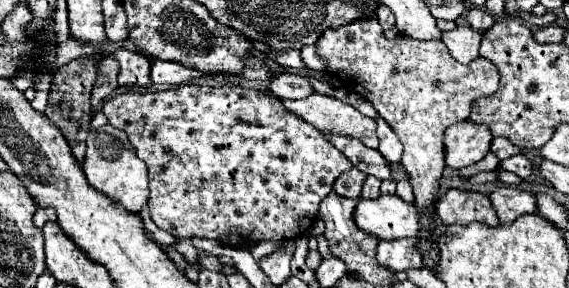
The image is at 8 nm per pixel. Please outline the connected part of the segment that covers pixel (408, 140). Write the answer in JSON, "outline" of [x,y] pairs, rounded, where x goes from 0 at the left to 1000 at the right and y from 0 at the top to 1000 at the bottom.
{"outline":[[[638,66],[617,87],[603,87],[592,108],[571,108],[564,135],[557,142],[557,163],[564,163],[564,191],[578,205],[578,253],[589,260],[599,288],[610,281],[610,309],[641,337],[663,392],[684,427],[684,441],[694,455],[701,490],[708,497],[708,552],[705,573],[719,608],[719,628],[726,642],[729,677],[729,719],[736,733],[736,830],[761,837],[761,851],[743,872],[743,927],[761,934],[772,913],[772,858],[764,844],[764,760],[761,726],[772,670],[772,622],[782,587],[782,503],[779,503],[779,462],[789,434],[824,413],[824,365],[852,330],[866,330],[877,302],[877,247],[859,219],[859,205],[835,205],[824,226],[803,219],[779,142],[733,142],[719,135],[712,122],[698,122],[694,135],[677,135],[670,87],[663,66]]]}

